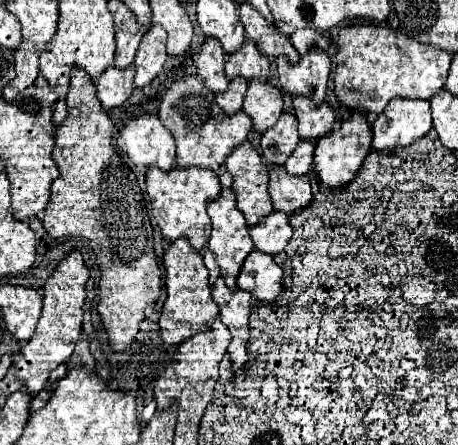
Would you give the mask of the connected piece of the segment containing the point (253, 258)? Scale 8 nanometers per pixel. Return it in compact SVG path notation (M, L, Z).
M252 250L238 274L238 288L250 292L260 302L276 302L282 290L282 270L272 256Z

